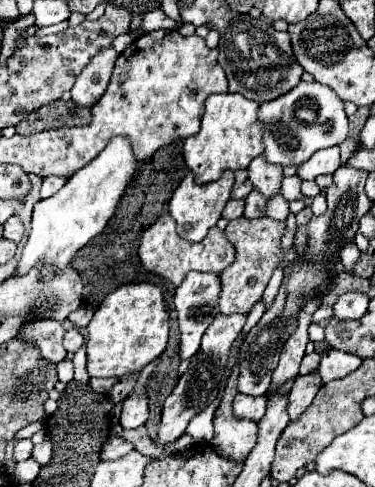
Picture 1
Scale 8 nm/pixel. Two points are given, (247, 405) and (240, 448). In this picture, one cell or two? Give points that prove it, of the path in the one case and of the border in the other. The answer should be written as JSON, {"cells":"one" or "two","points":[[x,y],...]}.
{"cells":"two","points":[[239,393],[236,394],[236,397],[234,398],[232,404],[233,415],[239,419],[250,419],[253,421],[257,421]]}

